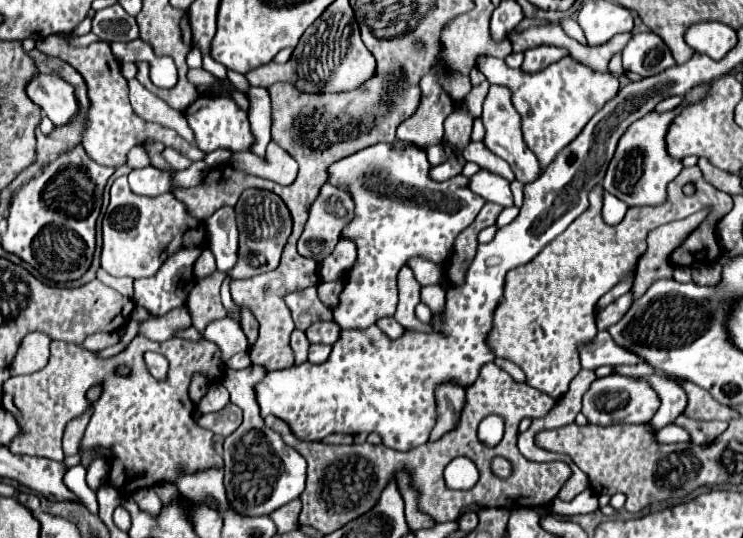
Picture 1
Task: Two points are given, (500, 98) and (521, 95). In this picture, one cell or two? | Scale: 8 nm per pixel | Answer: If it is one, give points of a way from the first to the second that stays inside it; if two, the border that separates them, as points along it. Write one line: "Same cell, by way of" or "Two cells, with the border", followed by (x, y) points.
Two cells, with the border (491, 85), (504, 86), (508, 88), (508, 91), (511, 91), (513, 106), (521, 117), (523, 138), (527, 146), (539, 159), (539, 164), (543, 170)

